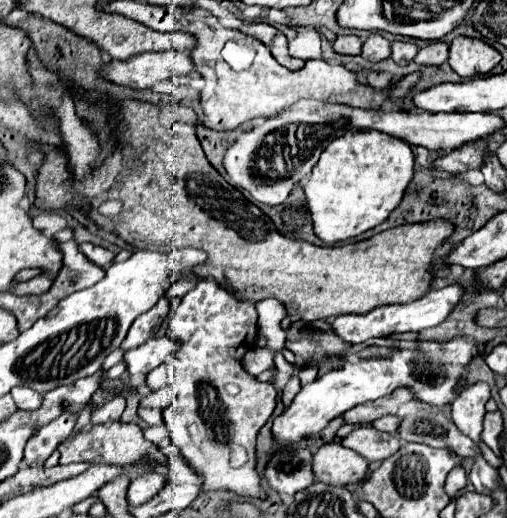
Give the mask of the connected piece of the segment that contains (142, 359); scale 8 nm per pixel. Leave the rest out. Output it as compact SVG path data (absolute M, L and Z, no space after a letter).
M151 338L145 344L141 344L135 350L125 352L123 360L127 364L129 376L147 376L153 368L157 368L173 350L177 350L179 344L175 344L171 338Z

